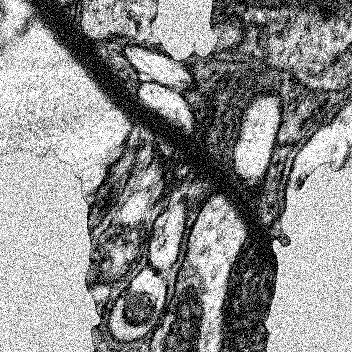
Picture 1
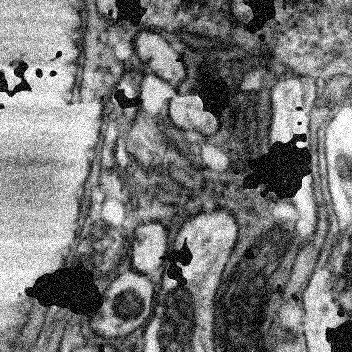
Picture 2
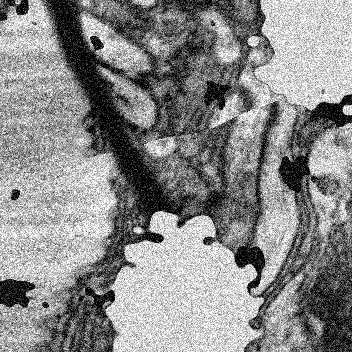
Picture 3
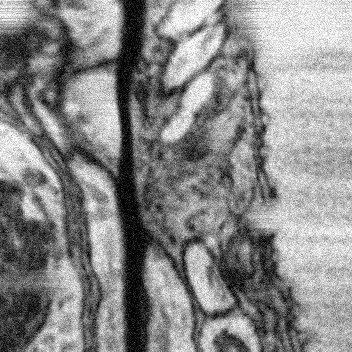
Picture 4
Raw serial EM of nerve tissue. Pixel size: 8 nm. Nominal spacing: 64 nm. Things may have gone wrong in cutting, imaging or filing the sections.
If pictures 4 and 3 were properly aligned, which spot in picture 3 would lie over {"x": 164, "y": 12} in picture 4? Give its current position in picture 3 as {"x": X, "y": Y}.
{"x": 128, "y": 41}

